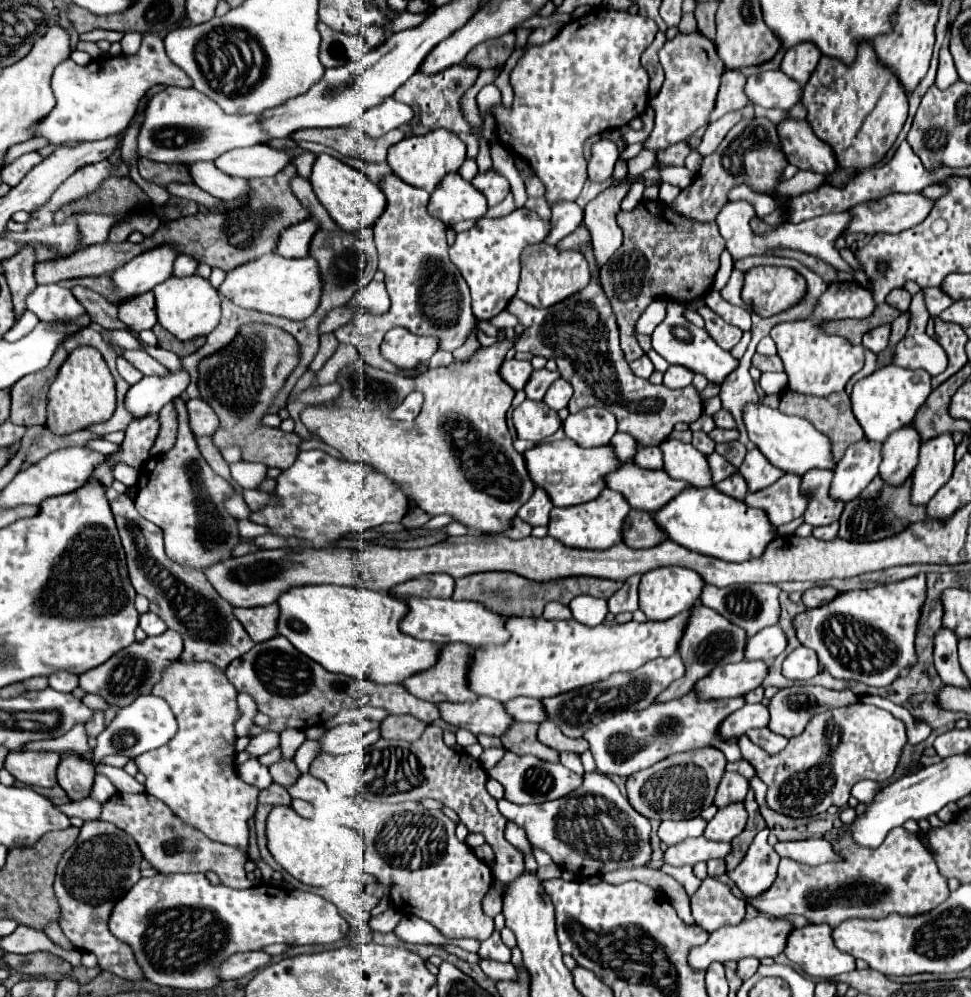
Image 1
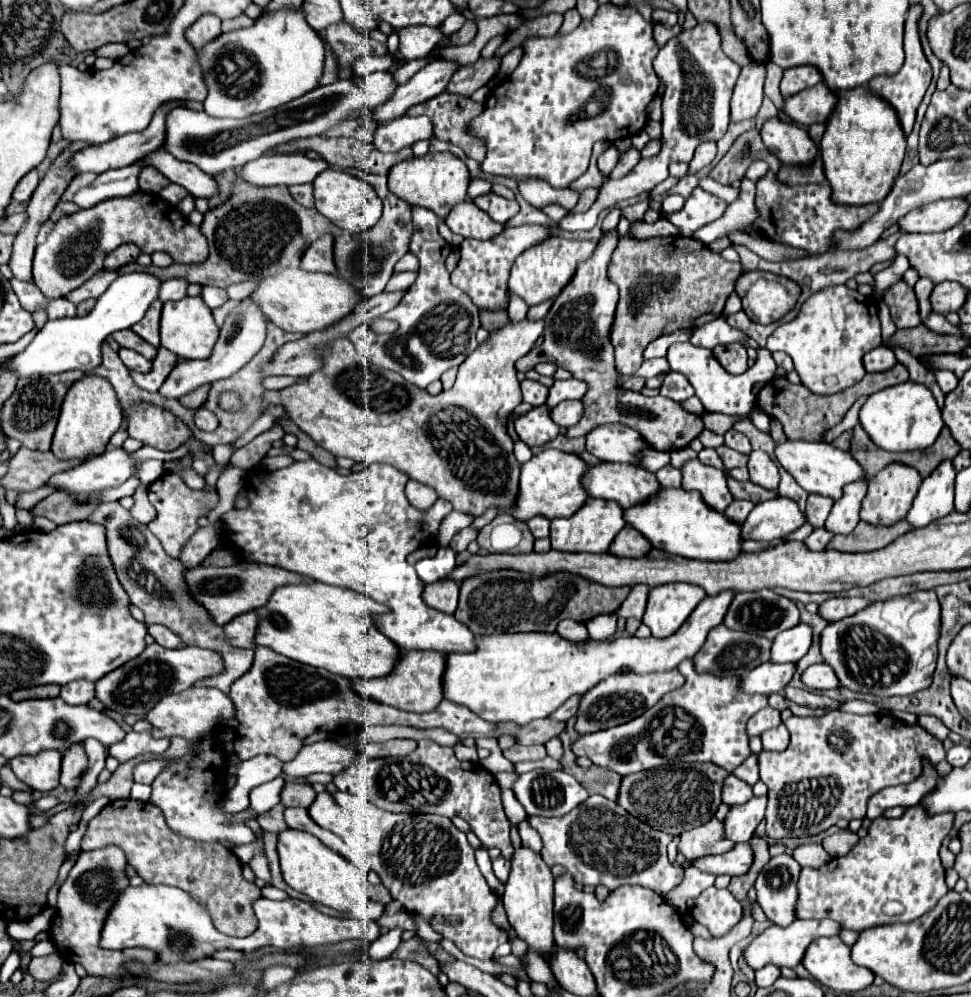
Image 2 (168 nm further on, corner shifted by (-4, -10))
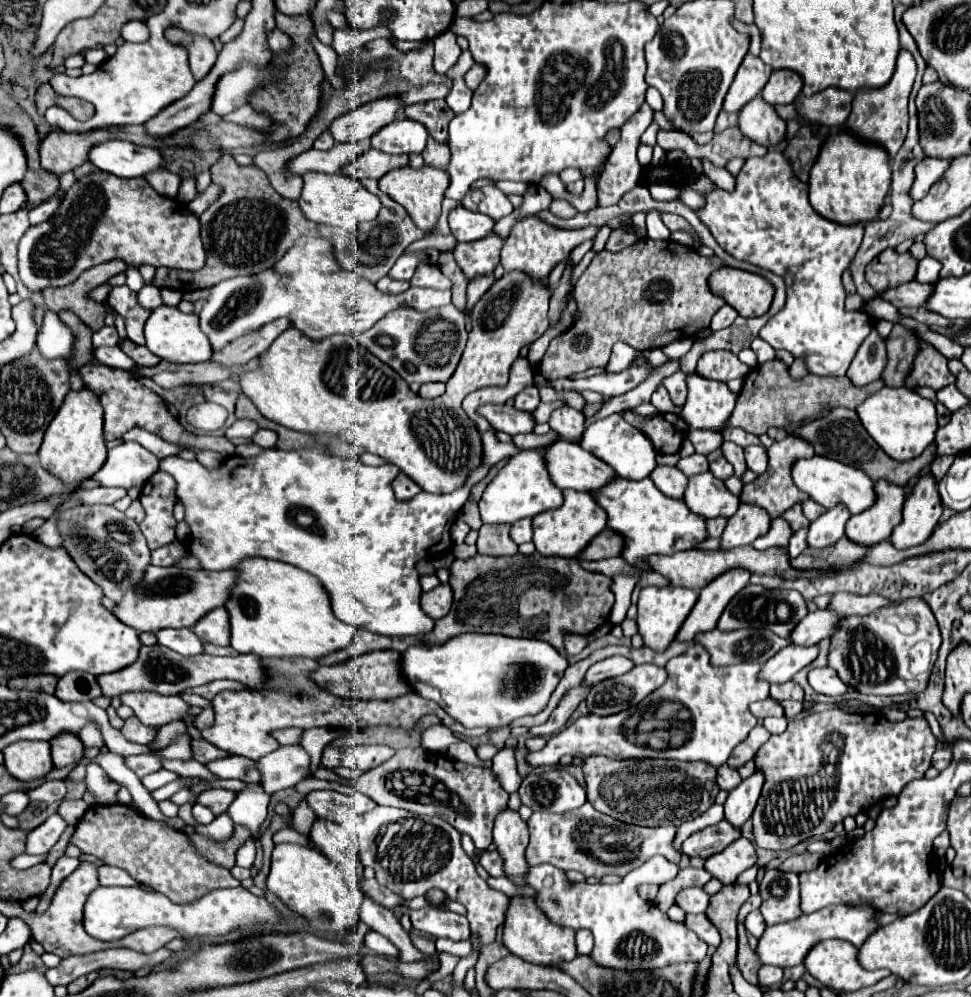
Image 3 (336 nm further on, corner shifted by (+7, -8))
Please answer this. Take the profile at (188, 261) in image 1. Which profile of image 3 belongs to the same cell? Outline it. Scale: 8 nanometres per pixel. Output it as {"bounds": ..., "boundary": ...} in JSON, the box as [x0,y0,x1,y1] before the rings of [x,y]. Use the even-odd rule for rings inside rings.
{"bounds":[139,285,163,309],"boundary":[[[145,285],[139,291],[139,303],[143,303],[143,307],[147,307],[147,309],[157,309],[163,303],[161,289],[155,285]]]}

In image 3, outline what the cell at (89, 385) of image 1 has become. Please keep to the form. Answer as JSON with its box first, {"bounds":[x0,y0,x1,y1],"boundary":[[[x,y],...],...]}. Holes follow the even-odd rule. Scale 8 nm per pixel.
{"bounds":[37,387,107,491],"boundary":[[[83,387],[81,391],[69,391],[65,395],[65,401],[59,407],[53,423],[45,431],[45,439],[37,455],[41,465],[49,473],[61,477],[69,491],[77,489],[79,481],[101,469],[107,459],[107,447],[103,439],[103,407],[91,389]]]}

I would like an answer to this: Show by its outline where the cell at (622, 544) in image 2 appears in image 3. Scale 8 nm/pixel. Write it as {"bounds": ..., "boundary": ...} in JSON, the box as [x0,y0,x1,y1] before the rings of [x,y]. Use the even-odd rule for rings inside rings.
{"bounds":[579,527,625,561],"boundary":[[[605,527],[579,555],[581,559],[587,561],[599,561],[599,559],[609,559],[609,557],[617,557],[623,551],[623,543],[625,539],[619,537],[617,531],[611,531],[609,527]]]}

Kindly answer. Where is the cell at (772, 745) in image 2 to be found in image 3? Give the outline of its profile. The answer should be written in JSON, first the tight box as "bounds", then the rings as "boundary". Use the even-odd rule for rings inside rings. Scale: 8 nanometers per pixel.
{"bounds":[763,717,787,735],"boundary":[[[769,717],[769,719],[763,721],[763,727],[767,727],[767,731],[769,731],[771,735],[779,735],[779,733],[785,731],[785,727],[787,727],[787,719],[785,719],[785,717],[781,717],[781,719]]]}

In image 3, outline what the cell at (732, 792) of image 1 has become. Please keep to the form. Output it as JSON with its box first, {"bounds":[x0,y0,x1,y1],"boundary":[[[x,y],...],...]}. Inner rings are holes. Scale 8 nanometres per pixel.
{"bounds":[717,765,741,791],"boundary":[[[721,765],[717,769],[717,785],[719,785],[719,789],[733,791],[733,787],[739,785],[739,783],[741,783],[741,777],[739,777],[737,769],[733,769],[729,765]]]}

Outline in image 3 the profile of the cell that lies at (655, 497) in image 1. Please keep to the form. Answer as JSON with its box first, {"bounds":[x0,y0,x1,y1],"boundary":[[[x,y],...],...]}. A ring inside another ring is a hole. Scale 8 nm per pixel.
{"bounds":[545,439,615,493],"boundary":[[[559,439],[547,447],[545,459],[551,479],[559,489],[593,493],[615,479],[615,471],[599,457],[581,449],[579,443]]]}

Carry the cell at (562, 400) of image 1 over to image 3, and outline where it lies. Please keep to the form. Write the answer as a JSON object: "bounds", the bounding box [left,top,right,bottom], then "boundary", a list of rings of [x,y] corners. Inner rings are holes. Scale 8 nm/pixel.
{"bounds":[549,405,585,441],"boundary":[[[567,405],[555,409],[549,417],[551,429],[559,431],[559,435],[563,435],[563,439],[567,441],[575,441],[583,435],[583,421],[585,421],[585,415]]]}

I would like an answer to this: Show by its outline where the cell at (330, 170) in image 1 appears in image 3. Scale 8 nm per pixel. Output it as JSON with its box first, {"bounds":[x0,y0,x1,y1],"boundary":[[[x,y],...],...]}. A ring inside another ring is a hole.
{"bounds":[299,173,381,231],"boundary":[[[305,173],[303,175],[303,193],[299,197],[299,207],[303,215],[313,223],[331,225],[343,231],[355,229],[359,223],[373,221],[381,209],[381,201],[377,195],[369,193],[357,179],[351,177],[335,177],[327,173]]]}

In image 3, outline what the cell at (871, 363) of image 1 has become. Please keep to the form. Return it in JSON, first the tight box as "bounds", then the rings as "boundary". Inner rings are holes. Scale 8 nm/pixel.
{"bounds":[739,433,815,517],"boundary":[[[789,433],[783,441],[775,441],[771,445],[771,461],[769,467],[763,475],[759,475],[753,483],[743,485],[743,491],[739,495],[741,503],[753,503],[759,505],[763,509],[767,509],[767,513],[771,517],[779,517],[785,509],[793,507],[795,503],[803,503],[807,499],[807,495],[803,491],[799,491],[791,479],[791,463],[799,457],[811,457],[815,451],[809,443],[805,443],[805,439],[799,439],[795,433]]]}

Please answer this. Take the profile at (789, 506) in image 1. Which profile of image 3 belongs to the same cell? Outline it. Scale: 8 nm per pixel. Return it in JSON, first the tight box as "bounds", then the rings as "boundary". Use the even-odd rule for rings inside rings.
{"bounds":[721,503,771,549],"boundary":[[[741,503],[739,511],[729,519],[723,535],[721,547],[731,549],[739,545],[751,545],[755,539],[763,537],[771,527],[771,515],[763,507]]]}

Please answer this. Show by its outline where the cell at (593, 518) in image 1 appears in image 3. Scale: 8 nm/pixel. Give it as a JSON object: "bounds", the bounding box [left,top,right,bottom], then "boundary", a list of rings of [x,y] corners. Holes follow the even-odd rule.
{"bounds":[533,491,607,557],"boundary":[[[563,491],[565,503],[559,509],[545,511],[533,517],[533,543],[541,555],[577,557],[587,543],[607,527],[605,511],[595,503],[593,495],[581,491]]]}

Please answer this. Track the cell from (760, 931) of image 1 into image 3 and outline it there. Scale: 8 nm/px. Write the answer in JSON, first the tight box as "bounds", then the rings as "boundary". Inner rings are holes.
{"bounds":[755,905,877,967],"boundary":[[[833,905],[833,907],[825,907],[821,911],[815,911],[811,915],[801,915],[799,919],[793,919],[793,921],[781,923],[781,925],[771,925],[759,937],[755,955],[765,965],[795,967],[795,965],[803,963],[805,955],[809,953],[809,949],[815,943],[825,941],[825,939],[845,939],[845,941],[853,943],[855,947],[859,947],[877,929],[877,925],[873,923],[873,915],[875,915],[875,909],[869,905],[861,905],[861,907]]]}

